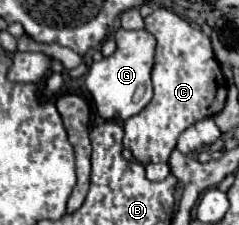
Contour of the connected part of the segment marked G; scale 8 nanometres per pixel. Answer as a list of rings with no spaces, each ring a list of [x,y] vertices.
[[[119,29],[115,41],[117,41],[117,51],[111,57],[105,57],[91,65],[85,77],[85,87],[91,93],[95,111],[99,113],[101,119],[123,123],[125,119],[137,115],[153,97],[151,67],[155,57],[155,39],[145,29],[139,31]]]

